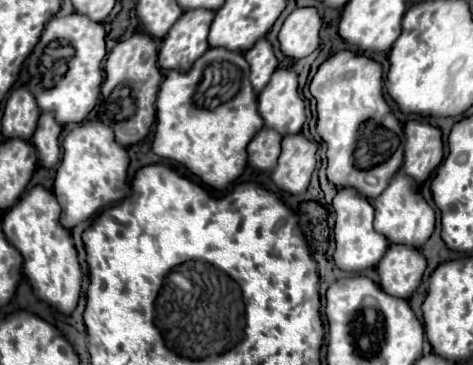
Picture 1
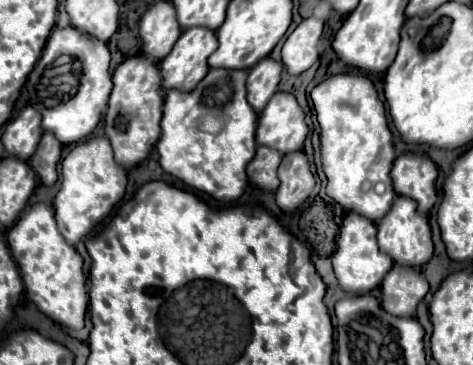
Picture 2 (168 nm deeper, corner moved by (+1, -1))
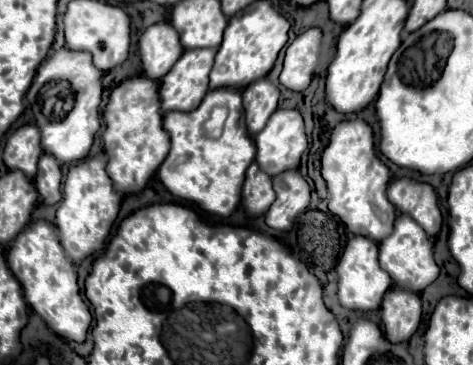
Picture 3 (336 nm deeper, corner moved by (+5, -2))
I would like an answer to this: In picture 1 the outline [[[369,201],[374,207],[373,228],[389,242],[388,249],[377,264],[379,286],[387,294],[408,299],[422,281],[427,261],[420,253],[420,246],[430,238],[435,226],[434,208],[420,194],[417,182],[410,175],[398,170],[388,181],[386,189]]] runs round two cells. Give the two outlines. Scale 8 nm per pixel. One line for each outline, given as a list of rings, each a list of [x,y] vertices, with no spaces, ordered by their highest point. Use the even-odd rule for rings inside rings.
[[[398,170],[388,181],[386,189],[369,201],[374,207],[373,228],[395,245],[412,246],[419,249],[430,238],[435,226],[434,208],[420,194],[417,182],[410,175]]]
[[[389,243],[376,268],[382,290],[394,297],[408,299],[421,284],[427,261],[419,249]]]

